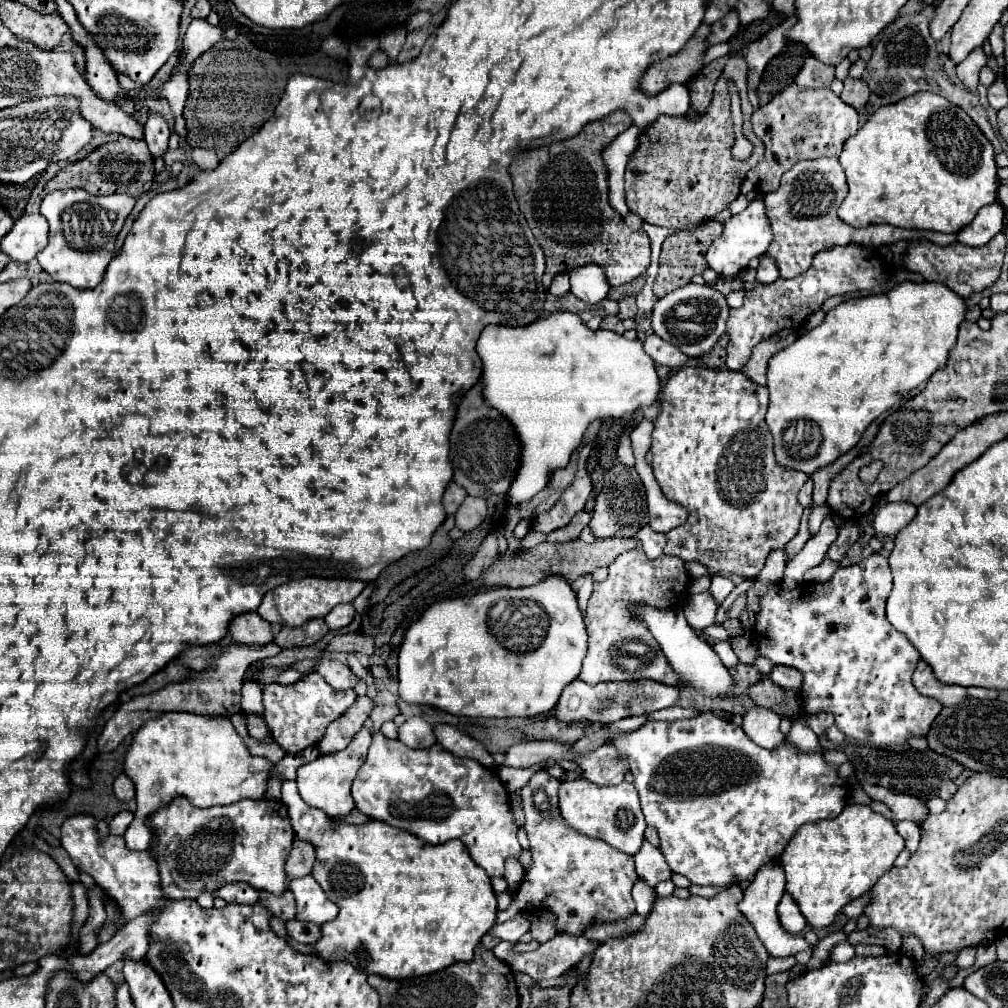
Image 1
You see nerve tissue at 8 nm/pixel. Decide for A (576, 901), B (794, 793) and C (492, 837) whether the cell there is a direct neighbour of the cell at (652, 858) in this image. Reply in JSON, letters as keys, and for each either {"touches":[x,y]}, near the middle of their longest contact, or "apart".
{"A":{"touches":[635,868]},"B":{"touches":[665,859]},"C":"apart"}

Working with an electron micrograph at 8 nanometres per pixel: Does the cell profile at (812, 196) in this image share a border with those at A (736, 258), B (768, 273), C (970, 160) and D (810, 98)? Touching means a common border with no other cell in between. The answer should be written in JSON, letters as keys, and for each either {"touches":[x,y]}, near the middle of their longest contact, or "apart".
{"A":{"touches":[769,223]},"B":{"touches":[775,263]},"C":{"touches":[877,224]},"D":{"touches":[796,163]}}

